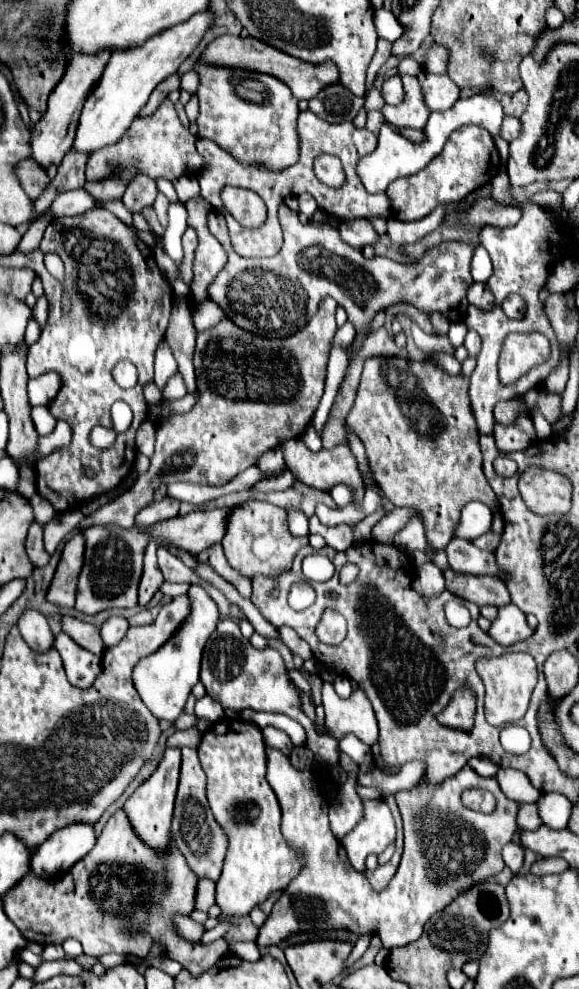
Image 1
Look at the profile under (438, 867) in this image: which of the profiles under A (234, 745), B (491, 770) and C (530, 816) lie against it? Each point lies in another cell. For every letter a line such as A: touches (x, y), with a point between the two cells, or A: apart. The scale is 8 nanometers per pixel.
A: touches (281, 820)
B: touches (477, 772)
C: touches (517, 818)

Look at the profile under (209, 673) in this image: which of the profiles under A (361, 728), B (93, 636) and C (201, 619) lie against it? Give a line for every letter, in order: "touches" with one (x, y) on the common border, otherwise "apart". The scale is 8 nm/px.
A: touches (331, 737)
B: apart
C: touches (203, 648)

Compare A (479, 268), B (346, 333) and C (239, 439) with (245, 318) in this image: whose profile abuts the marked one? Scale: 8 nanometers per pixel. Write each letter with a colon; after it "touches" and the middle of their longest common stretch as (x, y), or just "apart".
A: touches (470, 265)
B: touches (353, 332)
C: touches (285, 336)

